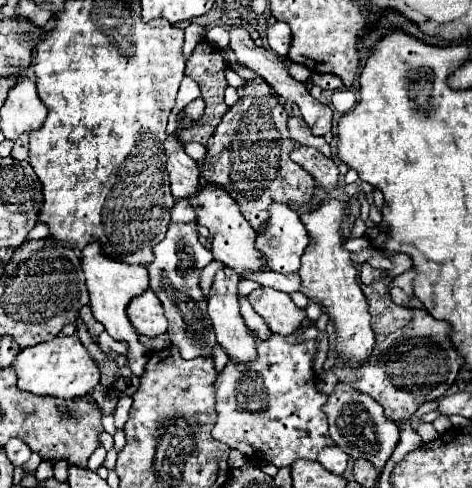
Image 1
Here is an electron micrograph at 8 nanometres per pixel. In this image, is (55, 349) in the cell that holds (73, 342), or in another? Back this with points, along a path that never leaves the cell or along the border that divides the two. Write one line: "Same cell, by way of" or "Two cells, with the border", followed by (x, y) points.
Same cell, by way of (62, 341)

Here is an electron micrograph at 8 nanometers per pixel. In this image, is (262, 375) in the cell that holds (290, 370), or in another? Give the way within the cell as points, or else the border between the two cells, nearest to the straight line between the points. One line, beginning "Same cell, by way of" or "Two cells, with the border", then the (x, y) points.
Same cell, by way of (272, 385), (263, 374)

